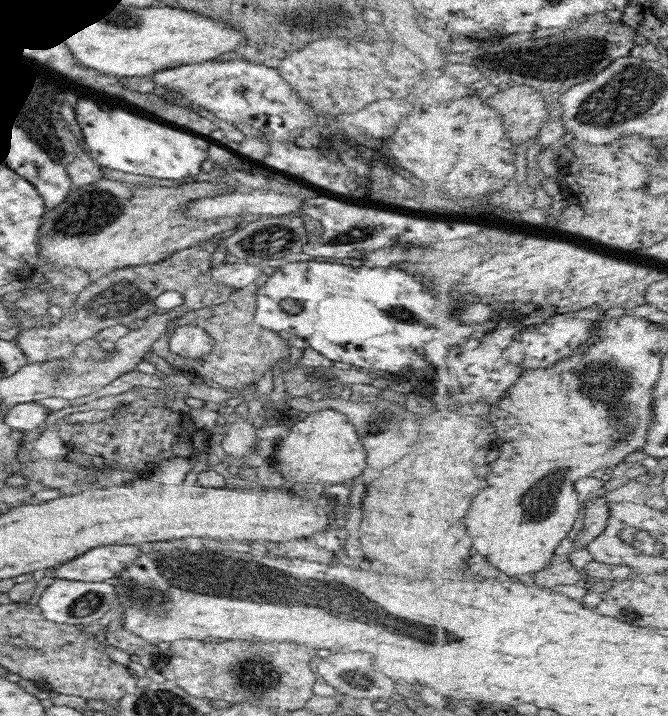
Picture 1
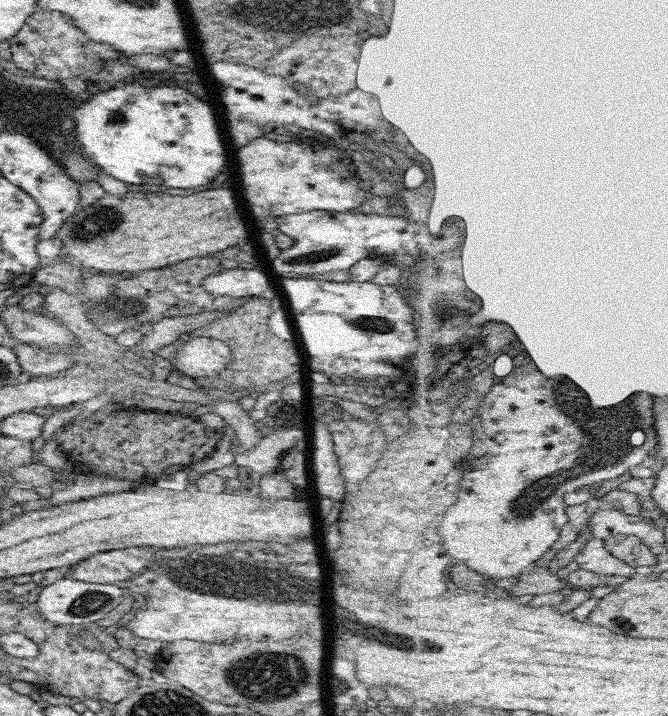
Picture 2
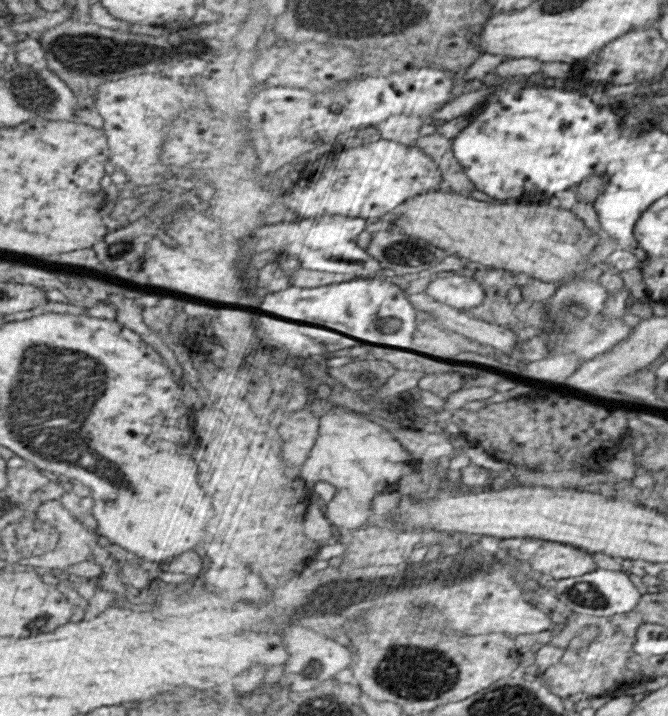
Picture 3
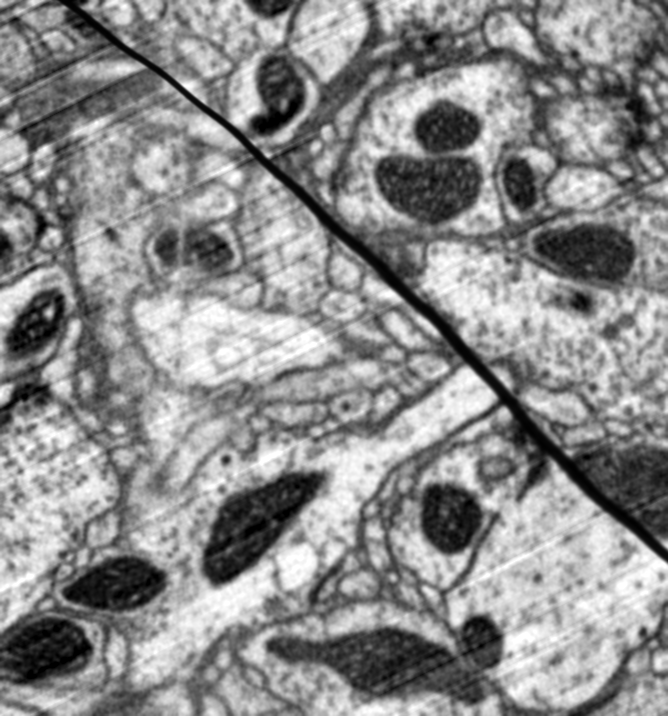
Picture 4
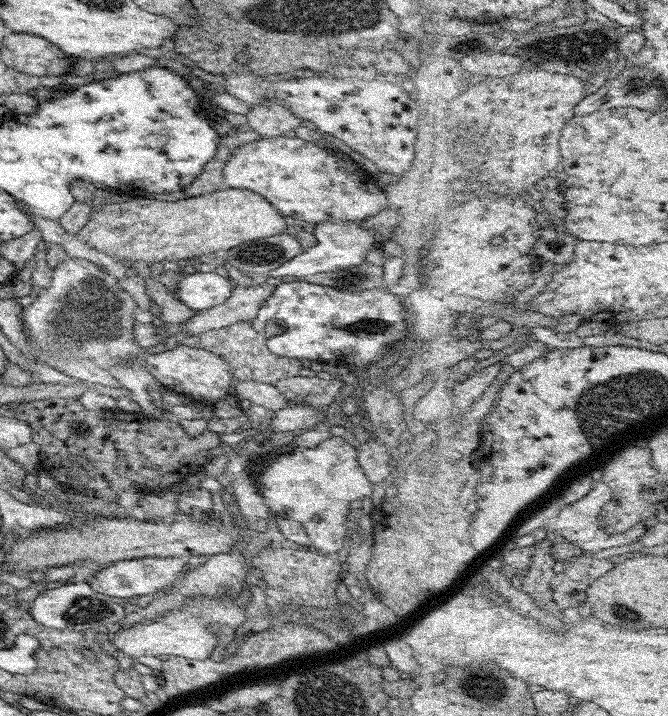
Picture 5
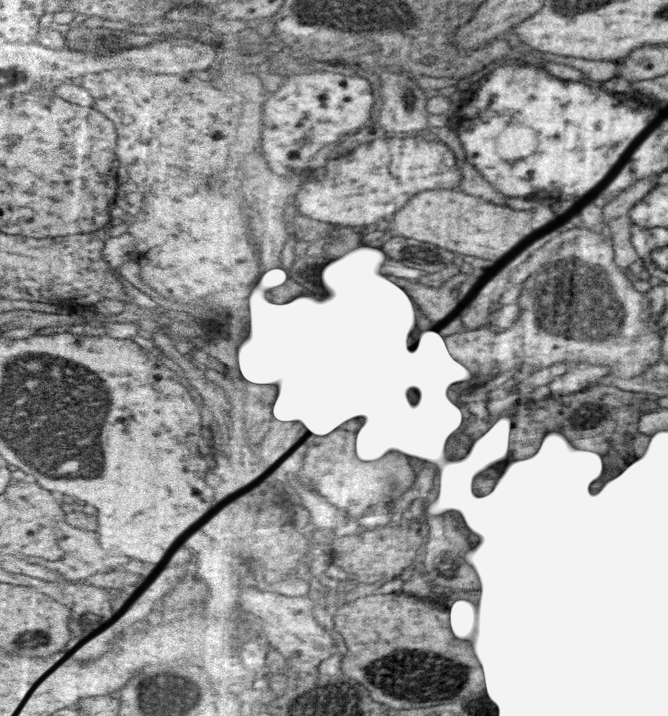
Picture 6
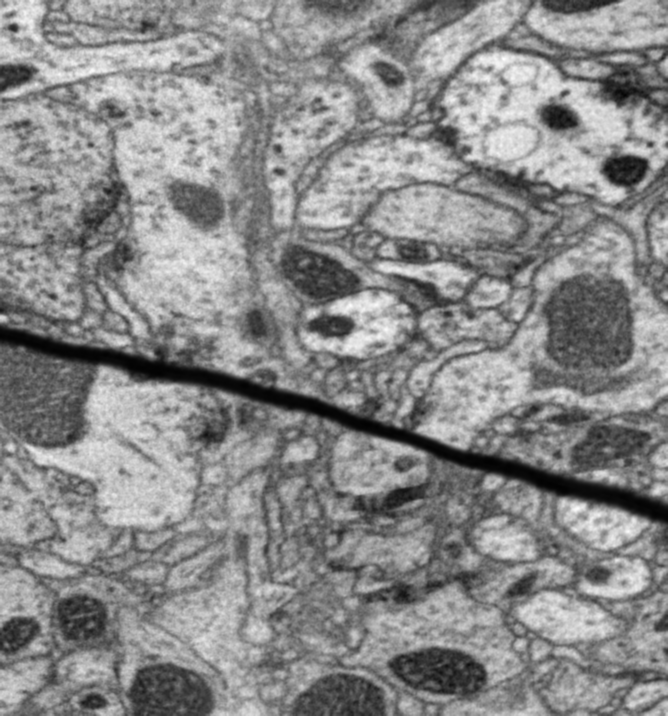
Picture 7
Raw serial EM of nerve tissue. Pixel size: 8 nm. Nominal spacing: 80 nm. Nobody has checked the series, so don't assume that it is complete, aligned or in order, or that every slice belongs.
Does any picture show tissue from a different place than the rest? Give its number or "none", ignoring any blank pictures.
4

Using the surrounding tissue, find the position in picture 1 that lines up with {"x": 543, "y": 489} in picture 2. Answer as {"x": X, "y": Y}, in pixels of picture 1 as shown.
{"x": 557, "y": 477}

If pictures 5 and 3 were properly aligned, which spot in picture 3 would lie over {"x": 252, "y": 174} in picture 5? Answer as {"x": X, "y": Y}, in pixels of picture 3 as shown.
{"x": 417, "y": 174}

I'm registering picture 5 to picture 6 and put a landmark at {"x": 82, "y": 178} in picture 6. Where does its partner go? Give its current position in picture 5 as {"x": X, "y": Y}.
{"x": 593, "y": 184}

